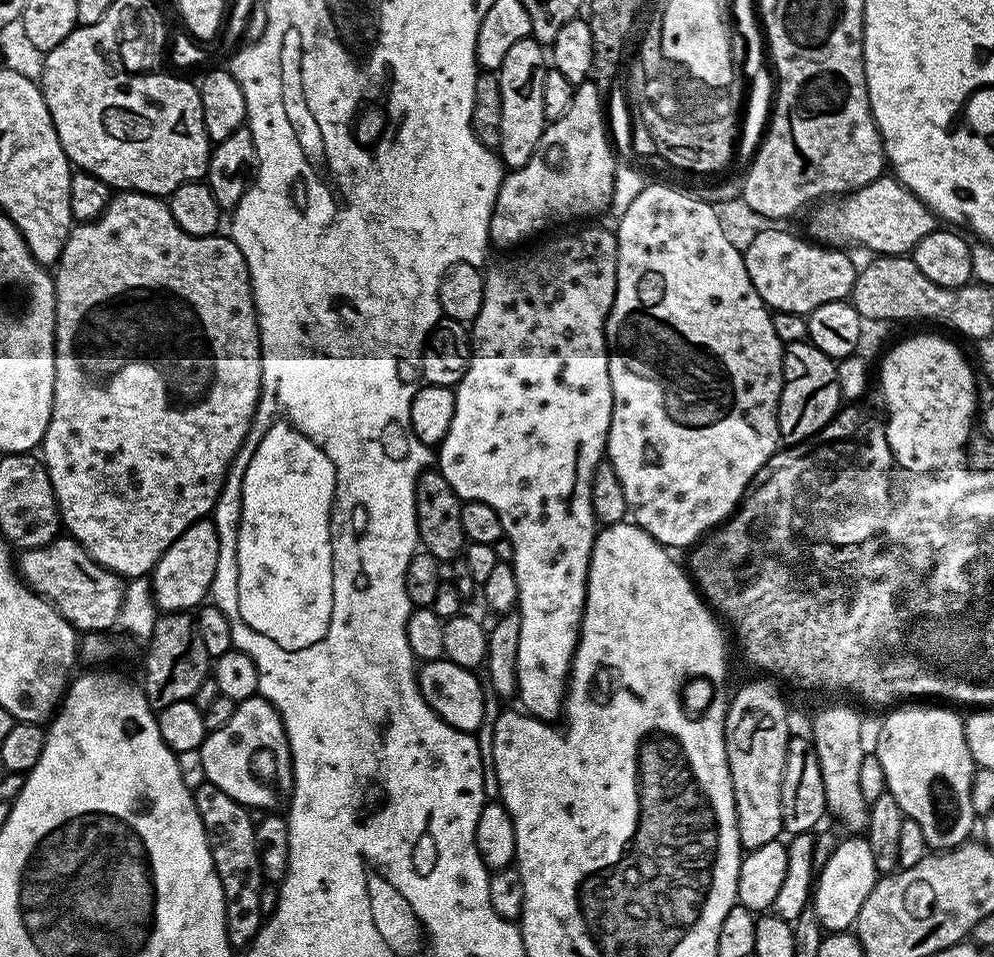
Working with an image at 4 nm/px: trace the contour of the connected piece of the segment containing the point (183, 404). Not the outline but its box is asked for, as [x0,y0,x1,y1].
[42,191,262,578]

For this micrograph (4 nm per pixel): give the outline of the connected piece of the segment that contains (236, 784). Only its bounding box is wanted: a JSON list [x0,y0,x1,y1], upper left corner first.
[198,694,292,810]

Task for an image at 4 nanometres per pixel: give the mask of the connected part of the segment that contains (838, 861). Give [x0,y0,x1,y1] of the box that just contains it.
[810,834,878,933]

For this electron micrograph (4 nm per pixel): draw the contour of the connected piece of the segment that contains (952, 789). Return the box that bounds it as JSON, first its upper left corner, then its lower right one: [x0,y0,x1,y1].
[874,706,978,850]

